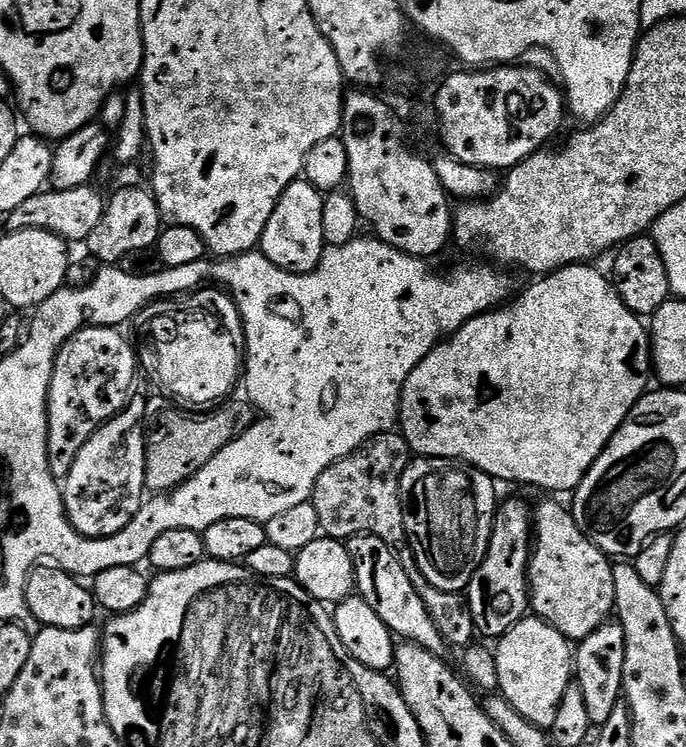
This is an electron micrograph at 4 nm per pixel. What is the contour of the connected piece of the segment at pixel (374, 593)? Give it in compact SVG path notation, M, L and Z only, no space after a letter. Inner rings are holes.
M353 536L347 541L347 545L348 552L356 561L355 591L363 600L370 602L370 606L378 613L378 618L386 622L392 635L443 657L445 651L449 651L450 645L442 638L442 634L438 634L438 626L434 626L434 618L430 618L426 602L418 598L418 590L414 590L396 550L382 542L382 538L373 536Z

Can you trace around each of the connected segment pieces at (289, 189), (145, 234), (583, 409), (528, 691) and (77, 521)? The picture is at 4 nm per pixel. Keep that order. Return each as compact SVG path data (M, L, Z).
M303 178L286 186L282 198L278 198L274 206L274 214L270 214L270 222L266 222L266 230L262 230L258 245L259 251L270 258L274 266L294 274L306 274L316 269L326 247L322 234L324 198L325 193Z
M147 187L120 188L107 197L102 222L94 226L94 234L86 242L88 252L104 266L116 266L127 261L130 254L146 252L156 247L162 231L162 217L156 197Z
M581 262L571 264L569 268L559 268L557 272L541 275L537 279L540 281L530 285L520 297L517 295L511 302L497 306L491 312L484 312L481 316L475 316L470 322L463 324L455 334L443 340L438 347L430 350L430 354L426 354L426 358L422 358L418 366L414 366L400 395L398 428L417 457L463 462L482 470L497 482L513 480L516 484L533 484L536 488L545 488L548 494L568 494L579 486L590 466L594 466L604 447L612 440L612 435L620 429L630 410L634 410L644 393L649 391L648 375L650 378L654 372L652 345L645 321L635 316L626 306L626 302L622 302L611 279L592 267L596 266Z
M539 618L519 620L504 636L499 637L500 644L494 648L498 666L499 695L522 714L534 726L550 730L554 726L554 718L558 718L558 706L562 702L562 694L566 694L569 684L574 680L574 648L573 645L554 626Z
M136 396L131 397L128 407L100 427L79 451L70 474L63 481L62 491L64 493L64 511L72 528L80 536L92 539L113 536L118 530L124 529L141 509L146 498L145 442L147 437L144 421L147 416L148 409L146 410L145 400L136 398Z

